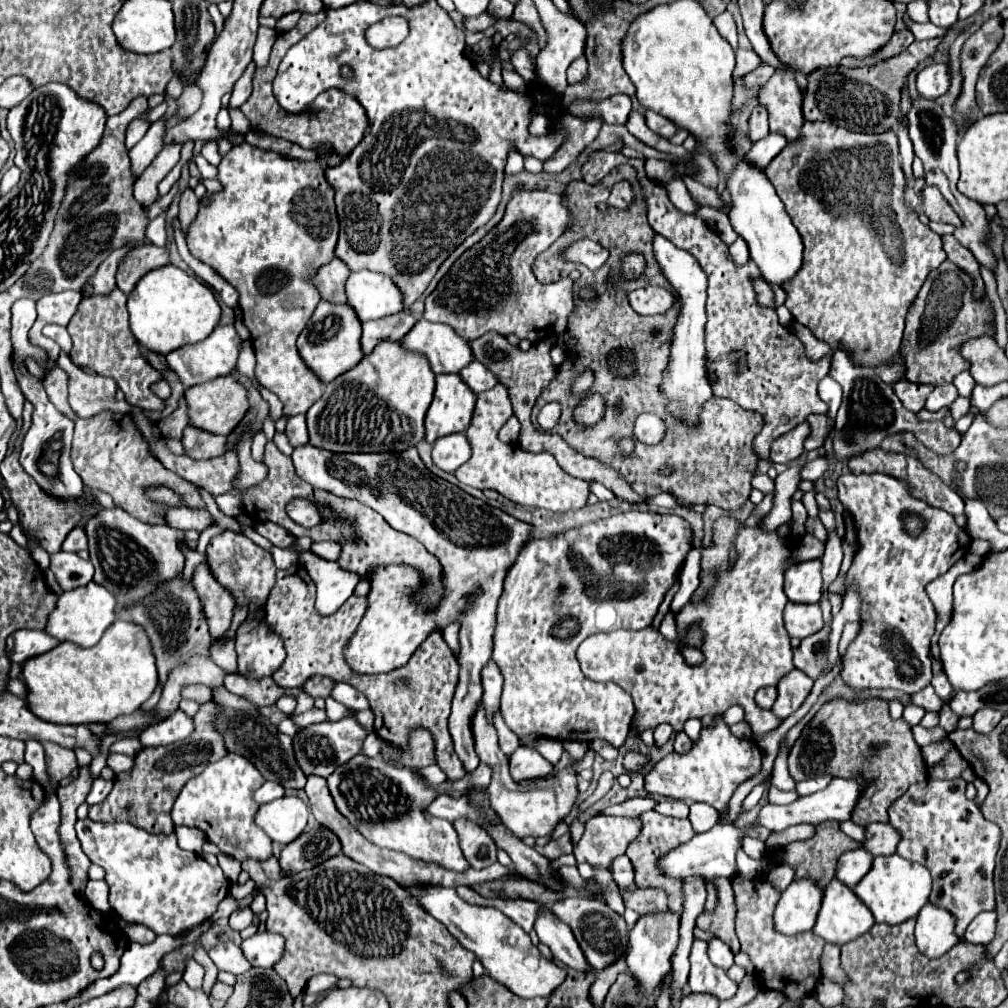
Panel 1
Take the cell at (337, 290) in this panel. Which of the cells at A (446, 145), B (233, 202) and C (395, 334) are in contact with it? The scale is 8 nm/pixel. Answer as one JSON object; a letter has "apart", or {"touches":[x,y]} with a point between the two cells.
{"A":{"touches":[343,262]},"B":{"touches":[315,273]},"C":"apart"}

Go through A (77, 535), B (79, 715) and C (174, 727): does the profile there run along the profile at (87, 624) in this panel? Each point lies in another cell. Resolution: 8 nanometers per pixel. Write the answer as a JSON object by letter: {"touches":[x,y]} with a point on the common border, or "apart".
{"A":"apart","B":{"touches":[97,643]},"C":"apart"}

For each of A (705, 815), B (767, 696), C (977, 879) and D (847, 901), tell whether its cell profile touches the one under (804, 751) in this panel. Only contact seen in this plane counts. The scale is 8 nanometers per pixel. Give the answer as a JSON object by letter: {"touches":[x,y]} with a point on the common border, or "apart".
{"A":"apart","B":"apart","C":{"touches":[901,796]},"D":"apart"}

